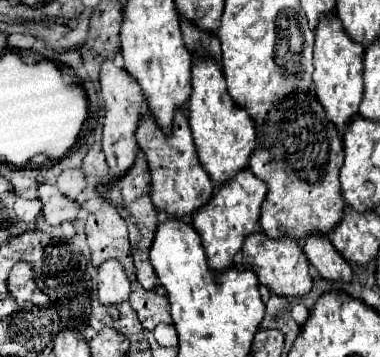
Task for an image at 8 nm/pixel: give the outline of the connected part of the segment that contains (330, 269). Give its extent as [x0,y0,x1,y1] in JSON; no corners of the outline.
[304,235,354,283]

